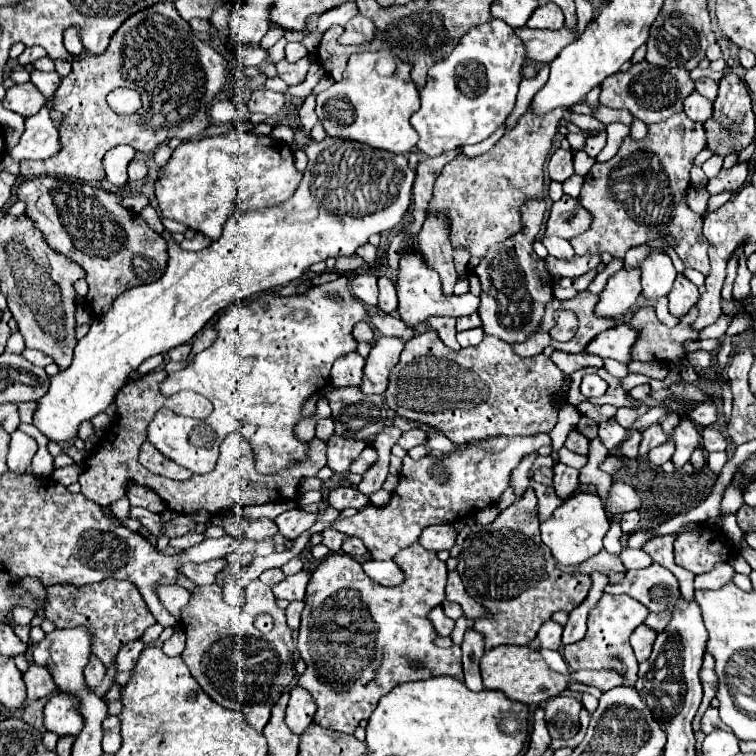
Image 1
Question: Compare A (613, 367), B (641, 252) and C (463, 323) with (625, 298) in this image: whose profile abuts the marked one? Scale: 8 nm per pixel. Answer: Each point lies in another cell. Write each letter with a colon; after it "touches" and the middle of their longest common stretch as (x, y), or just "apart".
A: apart
B: touches (630, 269)
C: apart

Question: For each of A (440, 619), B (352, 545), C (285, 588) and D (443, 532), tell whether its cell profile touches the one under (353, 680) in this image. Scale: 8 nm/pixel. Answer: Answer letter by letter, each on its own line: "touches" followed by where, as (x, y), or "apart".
A: touches (433, 622)
B: touches (351, 556)
C: touches (306, 585)
D: touches (426, 548)

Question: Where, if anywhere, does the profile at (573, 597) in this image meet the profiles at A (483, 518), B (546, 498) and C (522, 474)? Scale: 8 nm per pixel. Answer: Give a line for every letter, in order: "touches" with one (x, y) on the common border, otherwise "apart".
A: touches (489, 522)
B: touches (536, 503)
C: touches (523, 494)

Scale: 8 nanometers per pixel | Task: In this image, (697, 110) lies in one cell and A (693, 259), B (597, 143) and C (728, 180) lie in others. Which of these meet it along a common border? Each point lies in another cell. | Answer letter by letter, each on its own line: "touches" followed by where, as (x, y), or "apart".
A: touches (690, 118)
B: apart
C: apart

